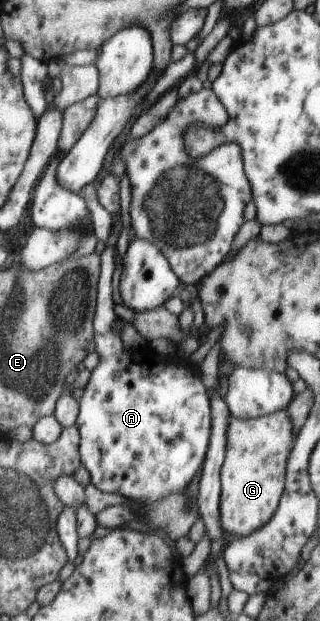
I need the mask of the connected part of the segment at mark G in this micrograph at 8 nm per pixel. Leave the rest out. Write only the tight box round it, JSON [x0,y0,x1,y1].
[219,409,295,538]

